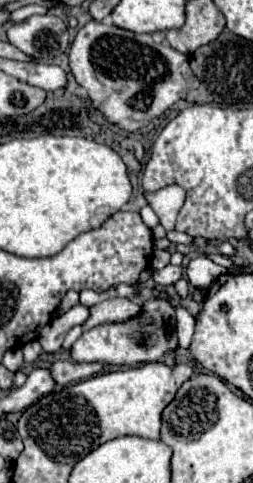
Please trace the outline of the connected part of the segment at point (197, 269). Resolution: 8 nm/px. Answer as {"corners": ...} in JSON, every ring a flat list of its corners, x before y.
{"corners":[[198,254,196,258,192,258,186,266,186,276,188,276,188,282,198,288,198,286,204,286,208,288,218,276,222,276,226,272,224,266,218,266,214,264,206,254]]}

